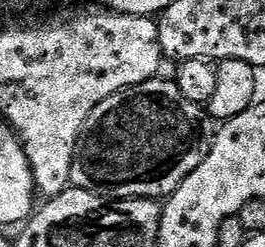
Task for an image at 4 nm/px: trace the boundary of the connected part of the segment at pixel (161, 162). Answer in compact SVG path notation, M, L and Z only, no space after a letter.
M154 80L144 82L138 86L132 86L126 90L115 92L115 96L107 96L107 100L103 100L103 104L99 104L99 108L95 108L95 112L91 112L91 116L87 116L87 120L81 129L79 140L75 144L75 152L73 153L73 163L71 164L71 183L78 190L86 190L100 198L110 200L120 200L122 198L151 198L154 200L164 200L173 195L179 188L179 184L183 184L183 180L187 180L187 176L191 176L191 172L195 168L199 168L199 164L203 164L204 158L208 155L212 148L215 135L215 122L210 118L208 109L205 106L196 106L191 100L187 100L187 96L183 96L183 92L179 92L176 82L161 82Z

